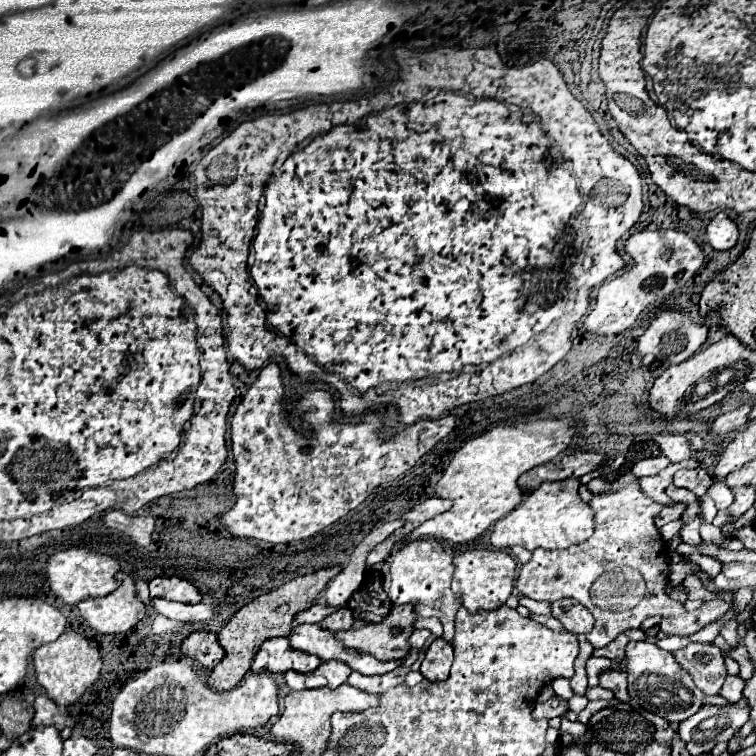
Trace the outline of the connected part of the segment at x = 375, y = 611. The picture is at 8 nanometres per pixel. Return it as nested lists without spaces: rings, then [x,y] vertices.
[[[370,570],[362,582],[362,586],[352,594],[348,600],[348,608],[352,610],[356,620],[362,622],[380,622],[388,612],[392,610],[392,602],[388,600],[388,594],[382,588],[382,574],[376,570]]]

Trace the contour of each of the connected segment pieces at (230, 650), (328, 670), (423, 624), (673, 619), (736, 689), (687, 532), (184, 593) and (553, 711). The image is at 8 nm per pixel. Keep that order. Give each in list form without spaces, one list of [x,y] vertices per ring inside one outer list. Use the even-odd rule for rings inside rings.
[[[332,566],[332,568],[324,568],[324,570],[318,570],[318,572],[308,574],[308,576],[298,576],[294,580],[286,582],[284,586],[280,586],[278,590],[262,594],[256,600],[252,600],[248,606],[238,610],[232,616],[232,620],[218,632],[218,642],[224,648],[226,656],[212,670],[212,674],[208,678],[208,686],[214,688],[214,690],[220,690],[220,692],[234,688],[244,678],[244,674],[248,672],[248,668],[252,664],[252,658],[260,650],[262,642],[268,640],[268,638],[274,638],[274,636],[290,636],[290,634],[276,634],[276,632],[292,632],[294,616],[302,610],[308,610],[316,602],[320,592],[326,588],[326,584],[338,572],[340,572],[340,566]]]
[[[330,660],[330,662],[322,662],[314,674],[322,674],[328,680],[328,688],[338,688],[348,680],[350,672],[352,668],[348,664],[340,660]]]
[[[418,618],[416,628],[428,628],[434,638],[440,638],[440,636],[442,636],[442,624],[440,624],[440,620],[436,620],[436,618],[424,618],[424,620]]]
[[[632,472],[612,484],[596,478],[588,488],[596,494],[590,502],[594,510],[594,534],[586,542],[566,550],[534,550],[516,580],[520,594],[532,600],[554,602],[570,596],[582,602],[594,616],[594,628],[586,634],[594,648],[604,648],[618,634],[640,628],[650,616],[664,616],[660,622],[664,634],[688,636],[720,620],[730,610],[730,604],[724,600],[708,600],[698,610],[686,612],[678,600],[672,600],[664,592],[668,584],[668,550],[654,526],[654,516],[662,510],[662,504],[642,494],[638,478]]]
[[[728,676],[726,682],[724,682],[724,688],[720,688],[720,696],[734,704],[734,702],[738,702],[742,698],[744,686],[746,686],[746,682],[740,676]]]
[[[700,518],[690,520],[690,522],[684,524],[684,528],[678,532],[678,534],[680,534],[680,540],[686,542],[686,544],[692,544],[692,546],[702,544],[702,538],[700,538],[700,534],[698,534],[698,528],[700,528]]]
[[[160,576],[150,582],[150,598],[166,598],[174,602],[198,604],[202,600],[202,594],[188,580],[182,580],[178,576],[170,576],[170,578]]]
[[[554,696],[548,702],[536,704],[532,710],[532,716],[536,716],[536,718],[556,718],[556,716],[564,718],[566,712],[568,712],[568,702],[562,700],[560,696]]]

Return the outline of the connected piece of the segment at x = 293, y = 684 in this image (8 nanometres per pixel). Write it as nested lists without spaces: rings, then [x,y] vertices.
[[[288,670],[284,676],[286,676],[286,682],[288,682],[288,686],[290,686],[292,690],[302,690],[302,688],[304,688],[304,682],[306,682],[306,678],[308,678],[308,674],[298,674],[298,672],[294,672],[294,670]]]

